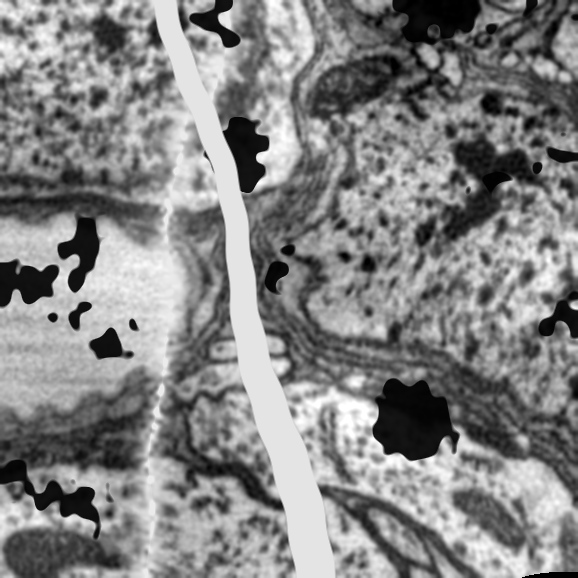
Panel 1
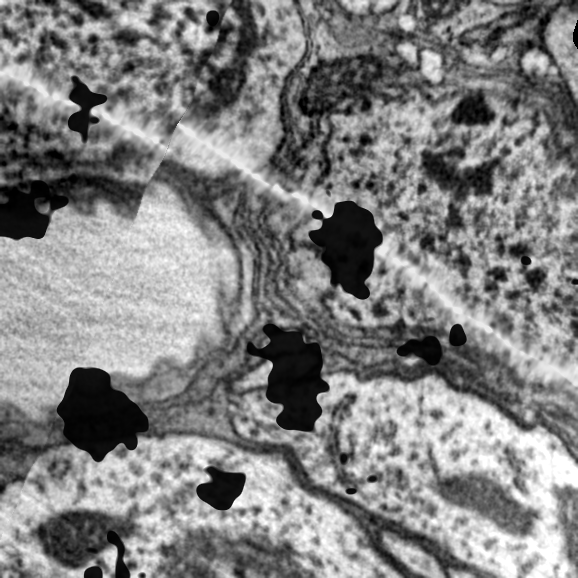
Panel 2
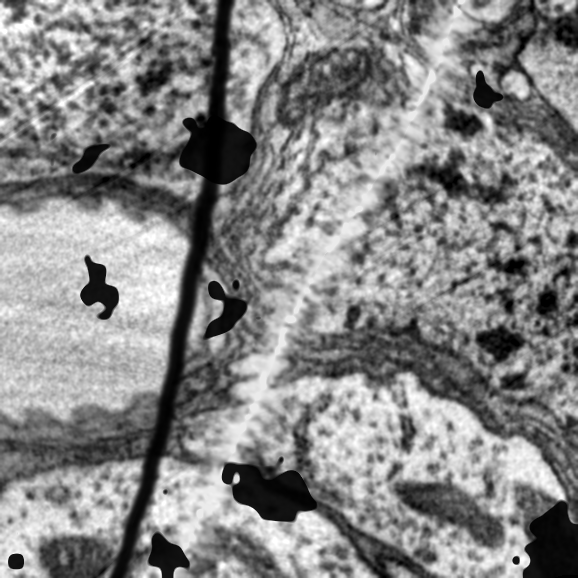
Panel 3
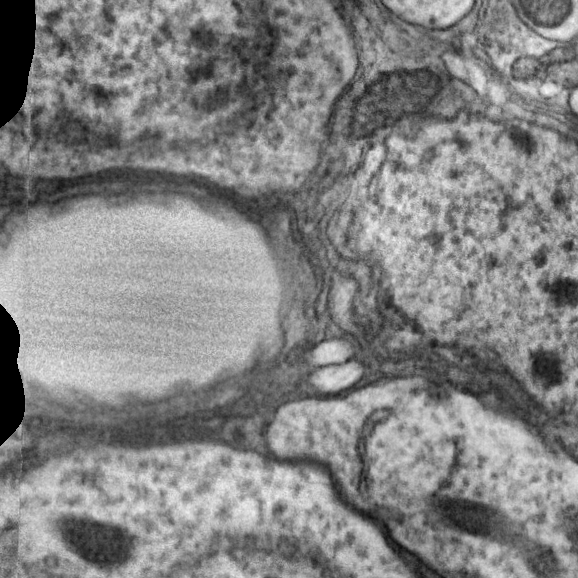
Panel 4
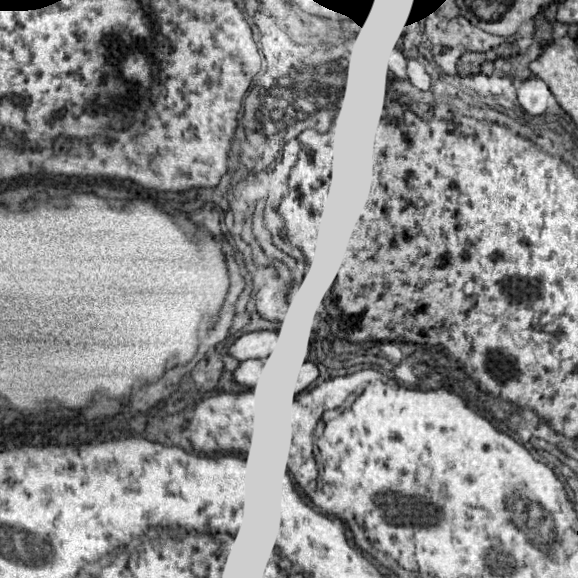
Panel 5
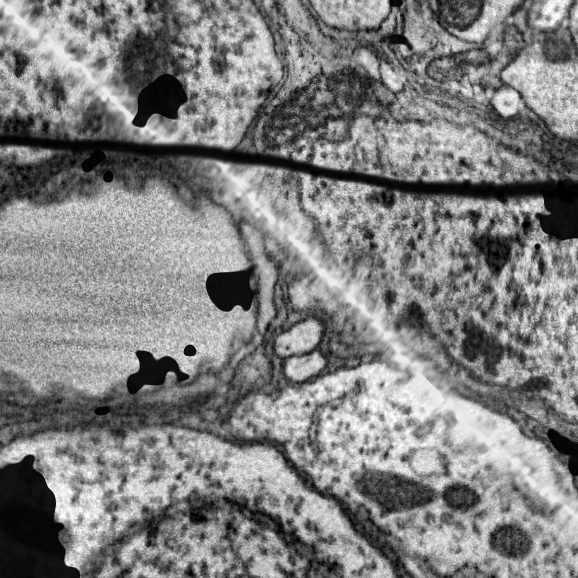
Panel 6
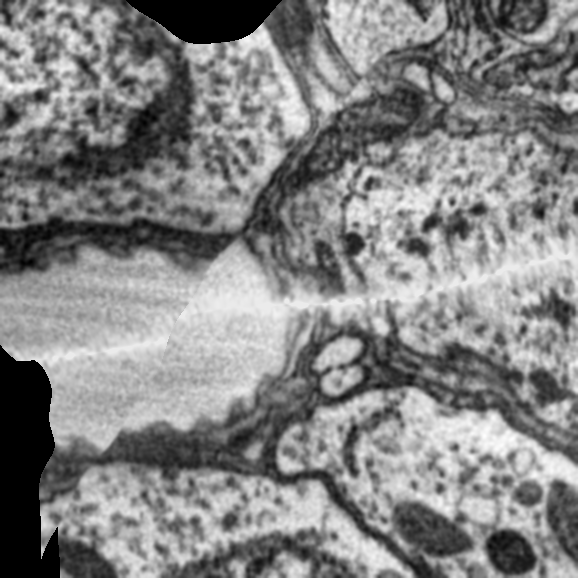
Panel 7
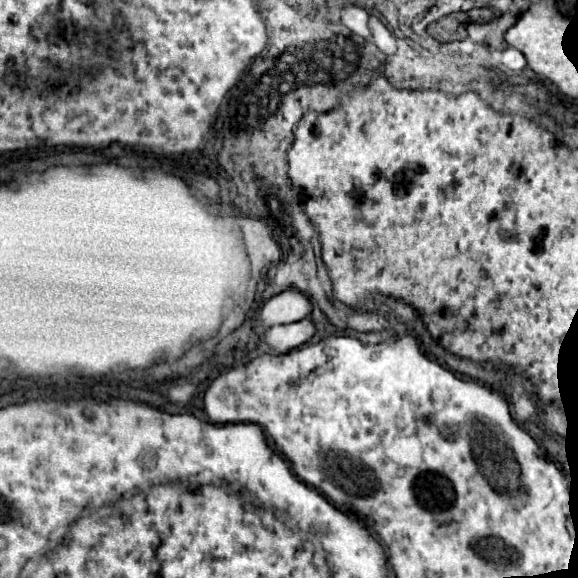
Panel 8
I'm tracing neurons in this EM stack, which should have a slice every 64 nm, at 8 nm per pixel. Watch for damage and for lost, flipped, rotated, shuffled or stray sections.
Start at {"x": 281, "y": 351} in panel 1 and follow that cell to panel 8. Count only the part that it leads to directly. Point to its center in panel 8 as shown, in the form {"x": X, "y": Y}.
{"x": 291, "y": 306}

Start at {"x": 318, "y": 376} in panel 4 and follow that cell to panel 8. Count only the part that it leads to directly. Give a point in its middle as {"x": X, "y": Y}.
{"x": 282, "y": 338}

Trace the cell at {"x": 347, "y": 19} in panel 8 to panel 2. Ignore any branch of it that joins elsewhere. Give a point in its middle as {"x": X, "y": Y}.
{"x": 405, "y": 48}

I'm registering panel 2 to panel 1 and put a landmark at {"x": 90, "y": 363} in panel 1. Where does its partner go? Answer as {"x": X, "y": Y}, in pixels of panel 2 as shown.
{"x": 123, "y": 339}

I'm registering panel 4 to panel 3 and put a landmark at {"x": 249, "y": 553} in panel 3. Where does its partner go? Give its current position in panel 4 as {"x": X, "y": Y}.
{"x": 321, "y": 576}

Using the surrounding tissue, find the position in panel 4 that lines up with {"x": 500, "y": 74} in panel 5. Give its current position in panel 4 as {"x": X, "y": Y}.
{"x": 554, "y": 78}

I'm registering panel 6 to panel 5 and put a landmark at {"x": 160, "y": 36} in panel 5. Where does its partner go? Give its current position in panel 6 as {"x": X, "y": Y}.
{"x": 192, "y": 38}

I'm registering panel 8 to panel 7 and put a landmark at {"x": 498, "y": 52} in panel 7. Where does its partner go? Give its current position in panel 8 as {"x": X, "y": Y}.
{"x": 438, "y": 8}

